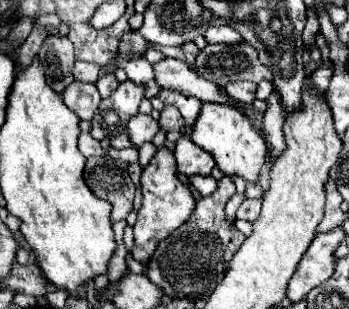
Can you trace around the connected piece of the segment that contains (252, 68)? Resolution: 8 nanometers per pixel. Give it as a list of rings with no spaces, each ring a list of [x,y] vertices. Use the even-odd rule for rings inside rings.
[[[248,43],[208,45],[196,59],[196,71],[200,73],[200,77],[216,81],[216,85],[220,87],[228,85],[228,81],[234,81],[234,77],[254,83],[260,83],[264,79],[274,83],[272,71],[260,63],[258,51]]]

